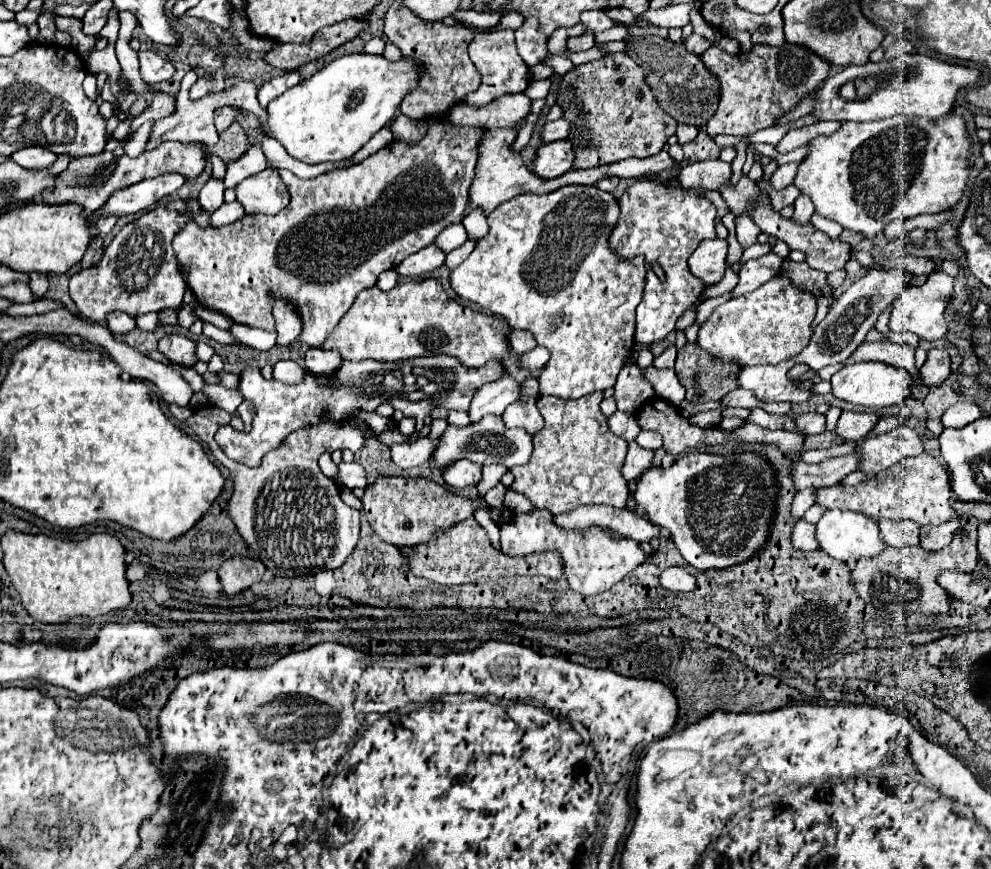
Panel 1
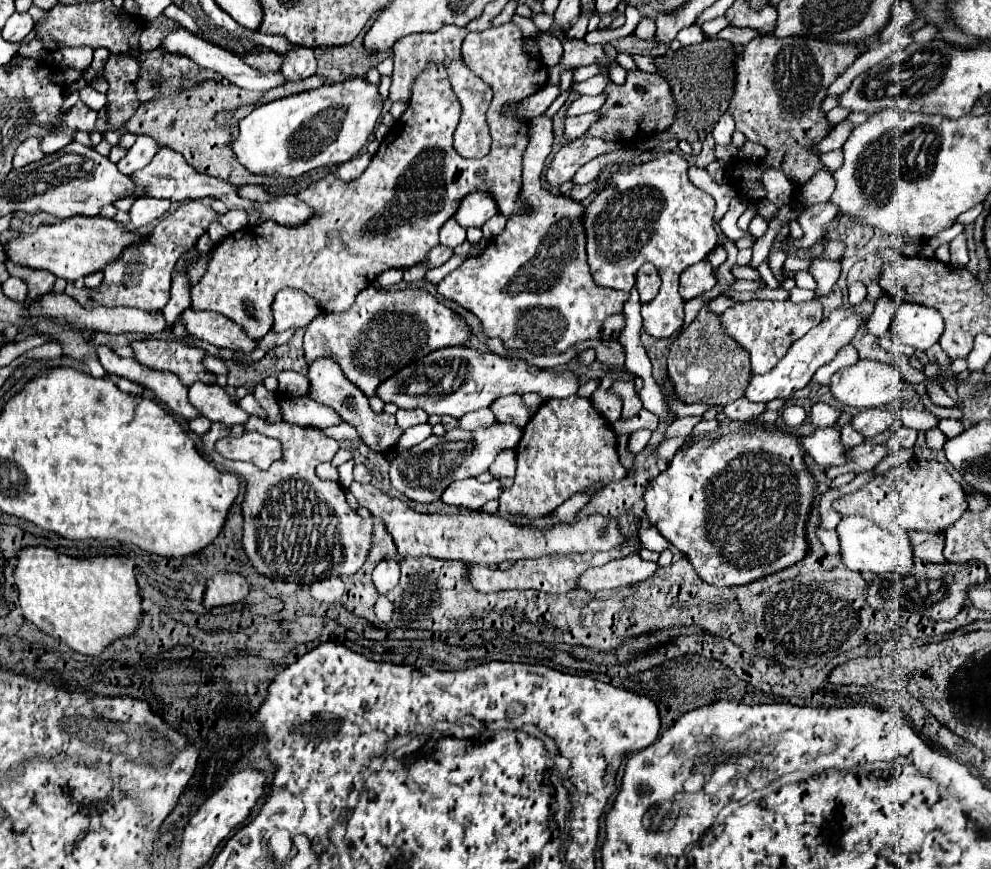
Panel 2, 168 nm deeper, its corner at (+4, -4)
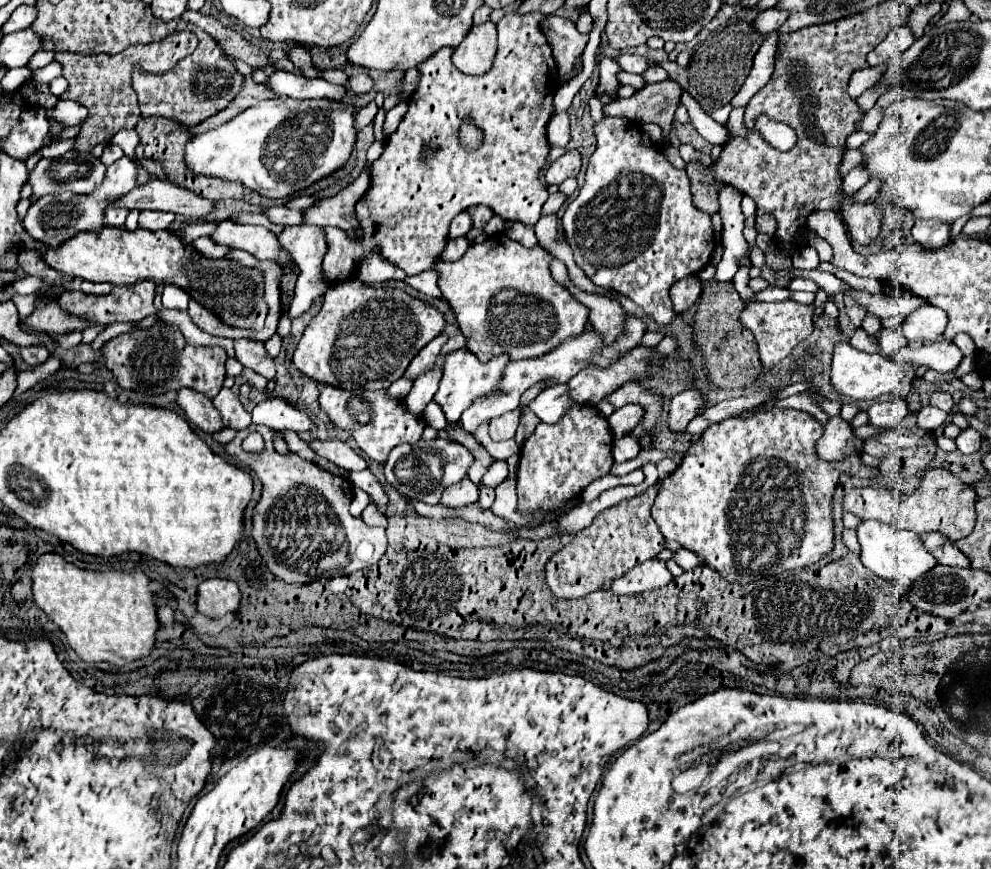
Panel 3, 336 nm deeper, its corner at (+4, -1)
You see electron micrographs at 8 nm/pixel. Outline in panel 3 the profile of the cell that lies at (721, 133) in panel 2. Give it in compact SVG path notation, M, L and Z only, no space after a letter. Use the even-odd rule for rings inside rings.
M773 31L765 41L763 45L759 47L757 55L755 55L755 63L753 63L753 69L749 73L749 77L745 79L743 83L743 89L733 97L731 105L737 107L737 105L747 105L749 99L761 89L767 85L767 81L771 79L771 73L775 69L775 55L777 55L777 41L779 41L779 31Z

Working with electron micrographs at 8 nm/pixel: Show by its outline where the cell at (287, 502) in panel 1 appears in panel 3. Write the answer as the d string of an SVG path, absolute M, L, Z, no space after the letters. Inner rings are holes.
M251 425L237 433L237 437L223 445L223 449L241 465L257 473L263 483L261 501L253 513L253 539L259 547L269 571L285 583L311 583L319 579L331 579L337 575L349 575L377 563L385 549L385 529L367 527L363 519L349 513L353 499L353 487L345 477L331 475L319 469L315 463L301 459L299 455L279 455L273 449L273 431L265 425ZM250 433L261 433L265 449L261 453L247 453L241 449L241 441Z

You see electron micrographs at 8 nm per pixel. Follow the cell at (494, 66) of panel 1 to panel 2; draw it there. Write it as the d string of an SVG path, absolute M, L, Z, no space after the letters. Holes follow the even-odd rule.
M503 24L499 28L493 26L489 30L483 30L481 34L469 34L463 42L461 56L465 64L493 88L493 100L489 106L489 130L493 142L487 156L479 160L469 160L455 152L453 132L461 116L461 104L453 94L449 80L443 74L443 68L431 64L417 78L409 108L393 124L367 170L351 182L343 182L335 174L329 174L309 184L305 190L297 192L297 198L301 202L307 202L315 210L315 216L305 224L285 228L283 224L269 220L259 224L257 228L247 226L223 238L217 248L211 250L211 260L205 276L191 290L191 308L219 312L239 324L249 338L259 340L271 330L273 316L269 312L277 290L299 288L315 298L323 312L349 310L357 294L371 286L381 272L389 268L409 268L417 262L423 262L425 254L439 244L439 228L457 212L461 198L473 190L489 192L502 215L509 216L511 212L517 212L521 208L521 204L517 202L517 194L521 190L521 156L527 146L527 122L523 124L523 120L505 118L501 114L501 108L507 102L519 102L543 88L547 82L547 66L541 60L529 58L523 52L523 32L515 24ZM249 306L253 314L247 312Z

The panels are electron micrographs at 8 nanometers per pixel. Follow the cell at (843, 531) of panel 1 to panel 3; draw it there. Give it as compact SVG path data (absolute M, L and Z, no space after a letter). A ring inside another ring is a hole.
M863 521L857 529L857 537L861 543L861 561L867 569L871 569L881 579L899 581L909 579L915 581L917 577L923 577L929 569L937 565L937 559L925 549L923 541L917 533L907 529L893 529L879 521Z

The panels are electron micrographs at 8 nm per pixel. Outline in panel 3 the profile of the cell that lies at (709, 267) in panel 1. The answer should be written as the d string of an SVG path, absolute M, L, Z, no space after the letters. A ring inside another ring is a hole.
M695 275L685 277L685 279L677 281L677 285L673 285L673 289L669 293L671 293L671 301L673 301L673 311L683 313L699 299L701 281Z

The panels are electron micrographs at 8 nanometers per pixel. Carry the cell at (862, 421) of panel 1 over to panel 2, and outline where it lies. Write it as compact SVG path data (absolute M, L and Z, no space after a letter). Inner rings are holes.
M885 408L863 410L863 412L859 412L859 414L853 416L851 428L857 430L859 434L863 434L869 440L869 438L875 438L877 434L881 434L887 426L891 426L895 418L897 418L895 412L885 410Z

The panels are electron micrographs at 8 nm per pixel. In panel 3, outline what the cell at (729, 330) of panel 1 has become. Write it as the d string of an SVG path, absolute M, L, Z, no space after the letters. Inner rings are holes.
M781 301L781 303L751 303L745 307L741 313L741 321L747 329L753 331L755 341L759 345L759 355L761 363L765 369L771 369L775 363L781 359L789 357L793 347L799 345L805 337L811 335L813 331L813 307L811 305L801 305L795 301Z

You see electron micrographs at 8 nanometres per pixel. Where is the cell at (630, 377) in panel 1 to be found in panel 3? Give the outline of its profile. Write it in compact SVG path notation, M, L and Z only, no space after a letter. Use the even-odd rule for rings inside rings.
M625 405L621 409L617 409L607 421L613 429L613 435L619 439L619 437L625 437L629 431L635 429L635 425L643 419L645 411L641 405Z

